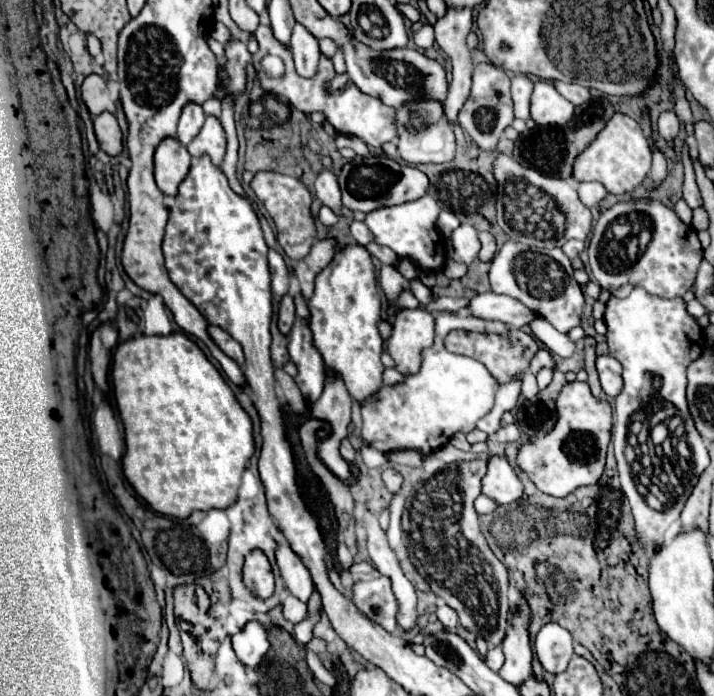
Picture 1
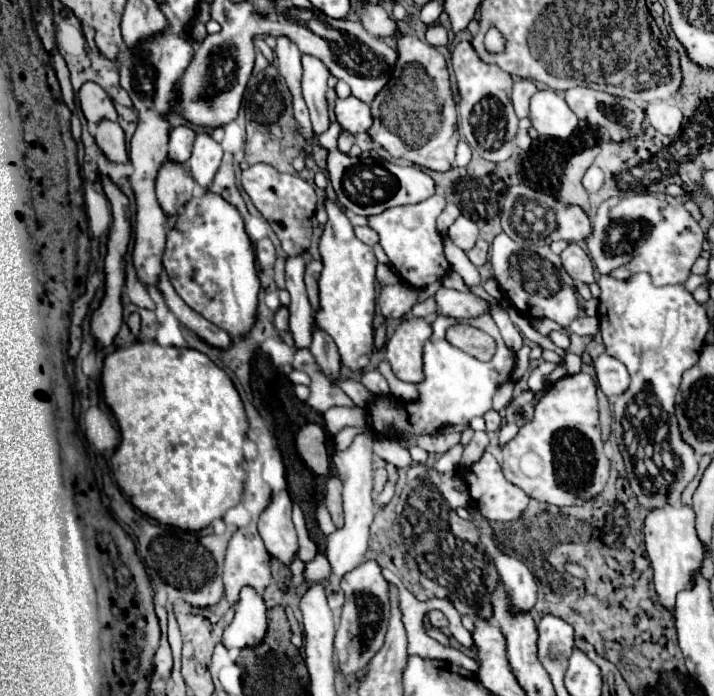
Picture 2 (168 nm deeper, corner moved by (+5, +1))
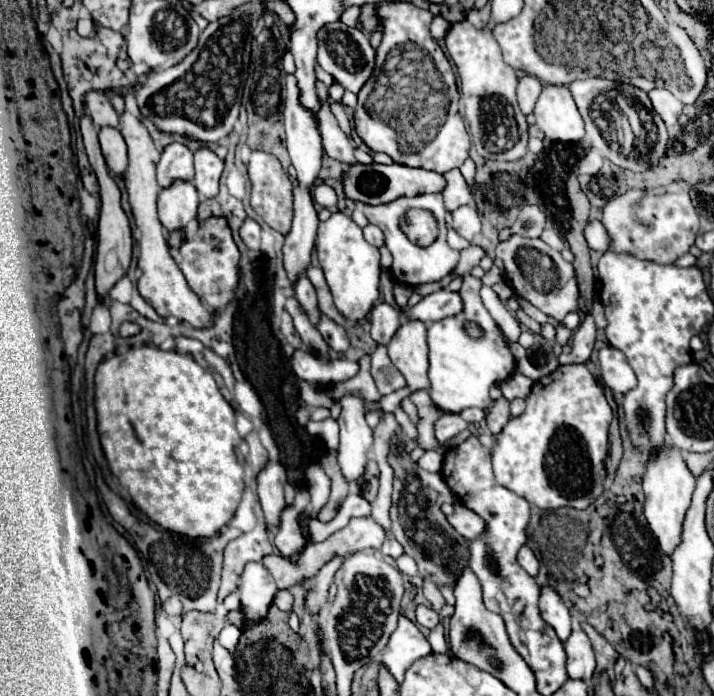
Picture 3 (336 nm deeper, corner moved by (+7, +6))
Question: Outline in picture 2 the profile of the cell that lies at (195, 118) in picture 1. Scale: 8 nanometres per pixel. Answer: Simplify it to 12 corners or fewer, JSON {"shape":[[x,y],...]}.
{"shape":[[194,130],[170,132],[168,160],[184,164],[192,154]]}

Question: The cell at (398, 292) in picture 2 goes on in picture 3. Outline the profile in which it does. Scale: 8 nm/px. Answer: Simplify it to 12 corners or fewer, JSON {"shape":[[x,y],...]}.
{"shape":[[386,301],[372,309],[372,339],[388,345],[400,315]]}

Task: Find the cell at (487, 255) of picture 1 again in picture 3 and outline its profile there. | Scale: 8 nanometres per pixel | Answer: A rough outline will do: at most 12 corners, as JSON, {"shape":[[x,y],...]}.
{"shape":[[470,245],[462,251],[452,275],[466,275],[484,257],[484,249]]}

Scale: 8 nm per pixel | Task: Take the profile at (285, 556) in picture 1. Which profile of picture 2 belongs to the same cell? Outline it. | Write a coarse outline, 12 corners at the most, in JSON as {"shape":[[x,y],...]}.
{"shape":[[286,490],[270,498],[258,530],[272,558],[290,564],[298,550]]}

